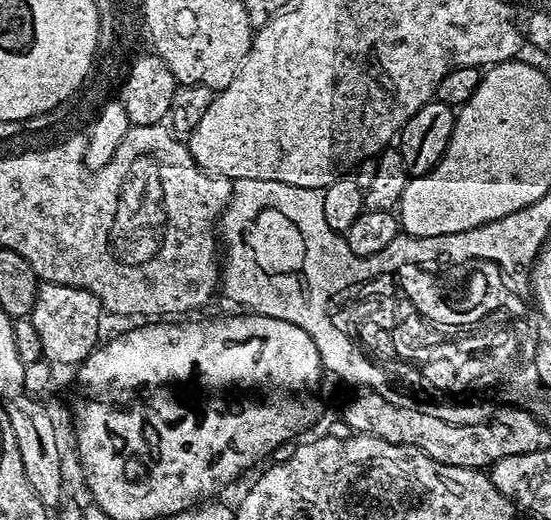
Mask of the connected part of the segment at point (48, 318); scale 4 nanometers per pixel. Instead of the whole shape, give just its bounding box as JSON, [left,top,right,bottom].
[28,283,104,366]

